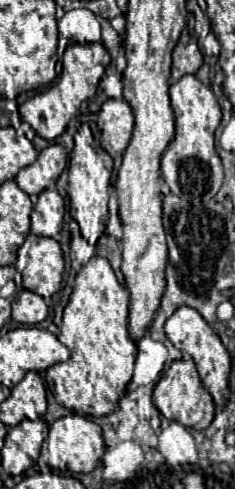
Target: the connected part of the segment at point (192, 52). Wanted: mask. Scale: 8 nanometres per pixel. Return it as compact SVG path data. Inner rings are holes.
M187 31L181 33L181 39L177 41L173 49L173 65L171 65L171 79L177 81L187 73L197 73L203 63L203 55L197 47L197 39L189 35Z

